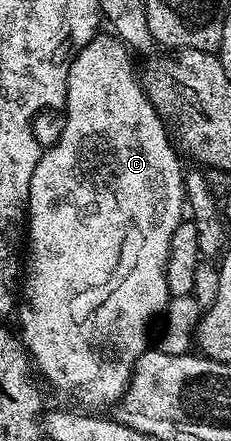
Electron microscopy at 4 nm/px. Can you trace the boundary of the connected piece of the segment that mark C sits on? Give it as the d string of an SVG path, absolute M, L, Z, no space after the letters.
M97 35L72 58L68 67L68 96L64 98L62 106L64 126L60 129L60 138L49 149L47 146L41 152L38 167L34 167L34 175L30 179L26 214L26 249L27 252L28 249L32 252L32 258L29 261L27 258L26 261L26 284L22 289L22 297L23 300L24 297L28 300L28 309L19 310L19 313L21 312L19 332L35 368L36 365L40 368L41 375L54 388L77 389L86 400L93 401L96 405L111 406L124 396L138 359L150 348L148 332L152 329L152 320L156 316L157 320L168 308L170 294L167 287L167 261L171 256L171 240L174 239L174 233L186 217L186 198L185 170L180 169L181 154L170 136L169 126L144 94L138 69L132 66L133 54L128 46L115 35L107 36Z

